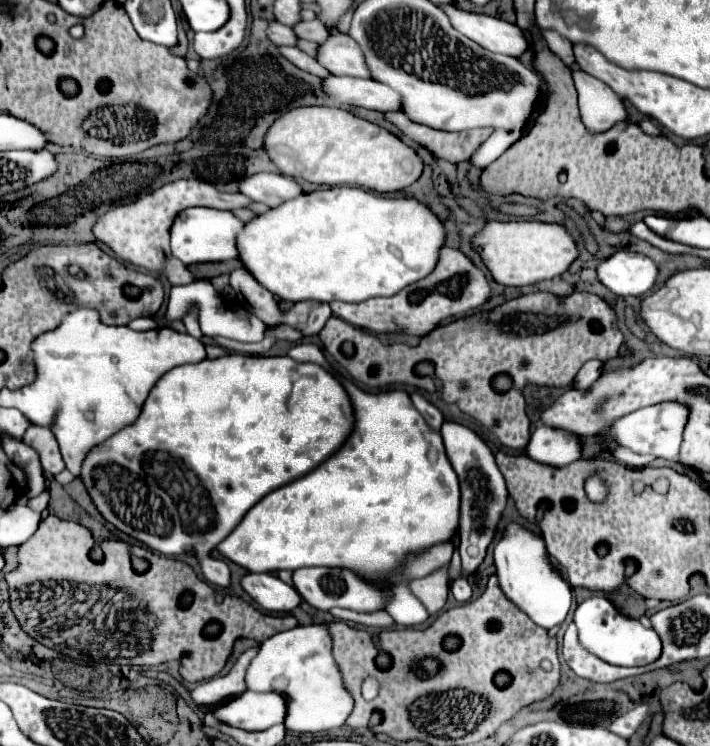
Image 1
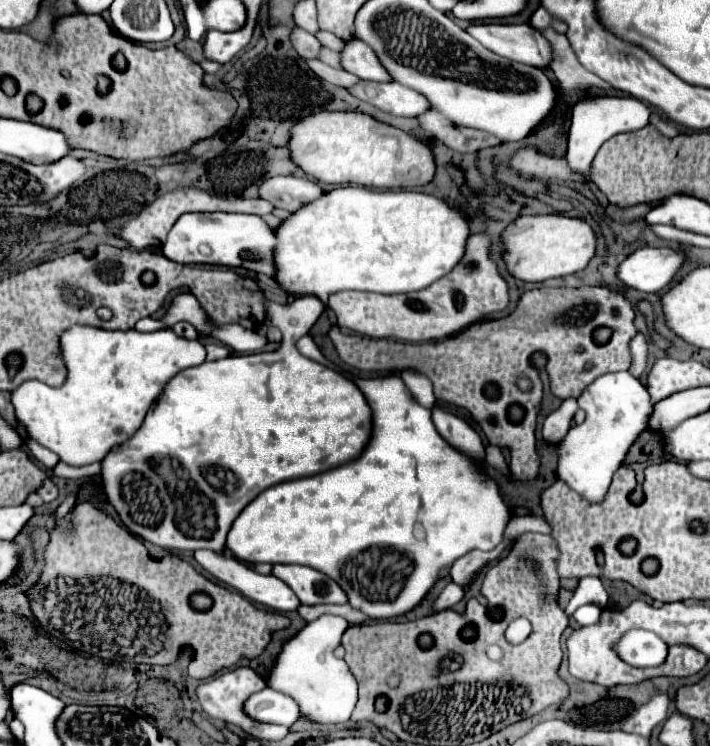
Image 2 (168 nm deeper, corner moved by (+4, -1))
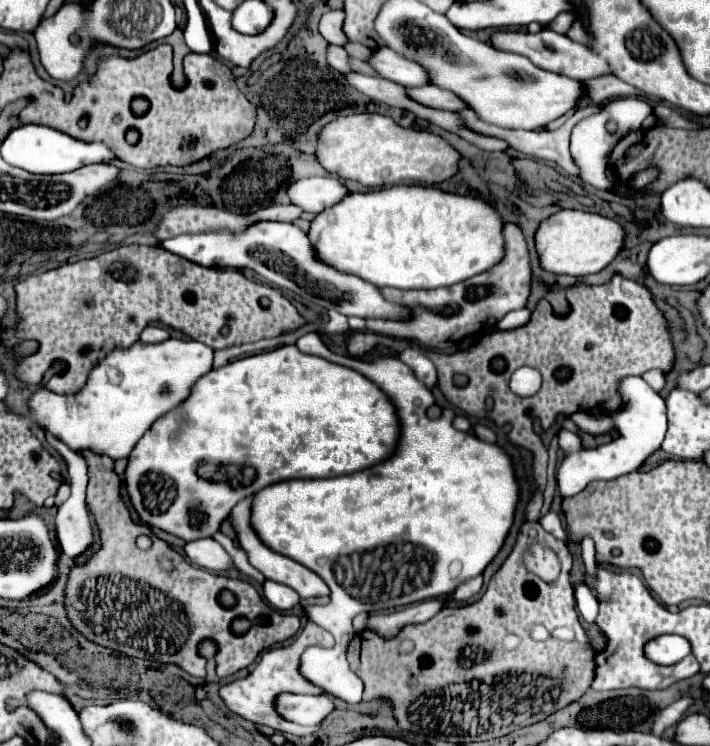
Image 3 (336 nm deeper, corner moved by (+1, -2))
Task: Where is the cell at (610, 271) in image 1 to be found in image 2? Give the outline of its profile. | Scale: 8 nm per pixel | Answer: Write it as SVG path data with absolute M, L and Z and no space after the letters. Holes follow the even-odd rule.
M644 246L630 254L618 268L618 278L642 292L660 292L684 264L684 256L672 248Z

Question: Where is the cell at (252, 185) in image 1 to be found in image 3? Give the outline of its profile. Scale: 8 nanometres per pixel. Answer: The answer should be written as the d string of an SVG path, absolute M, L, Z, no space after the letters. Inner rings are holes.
M307 177L287 185L287 197L303 211L319 213L333 207L347 195L347 189L335 177Z

